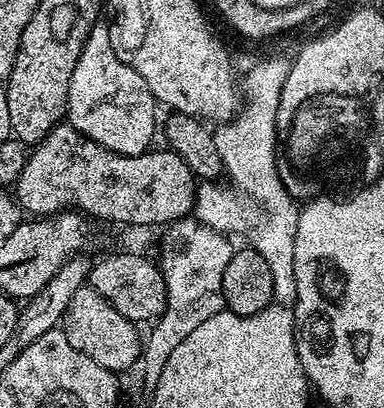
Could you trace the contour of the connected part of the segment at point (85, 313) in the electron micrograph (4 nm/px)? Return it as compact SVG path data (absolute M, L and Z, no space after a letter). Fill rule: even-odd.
M83 287L72 295L60 328L76 351L88 355L92 363L100 363L100 367L116 375L122 375L125 369L139 364L144 344L143 338L138 338L139 326L124 319L124 315L120 315L120 311L116 311L116 307L112 307L112 303L108 303L108 299L101 297L95 289Z

